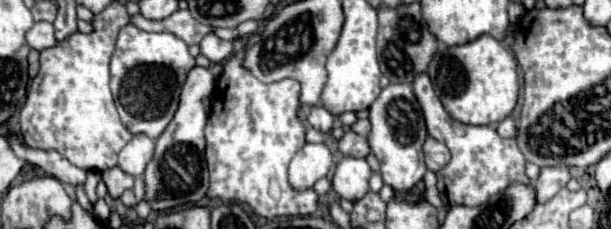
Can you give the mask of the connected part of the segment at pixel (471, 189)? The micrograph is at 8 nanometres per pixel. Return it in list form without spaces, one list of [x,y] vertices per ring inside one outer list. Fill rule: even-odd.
[[[421,74],[413,80],[413,92],[417,96],[417,102],[421,104],[429,136],[443,142],[451,150],[449,164],[437,170],[437,190],[445,206],[485,204],[491,196],[505,190],[509,184],[529,184],[529,178],[525,174],[527,160],[515,140],[501,138],[495,126],[455,124],[455,120],[447,114],[441,100],[437,98],[427,74]]]

